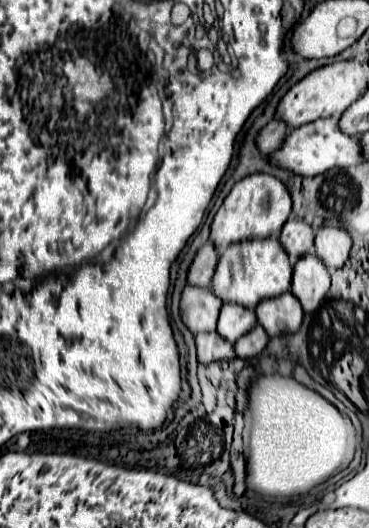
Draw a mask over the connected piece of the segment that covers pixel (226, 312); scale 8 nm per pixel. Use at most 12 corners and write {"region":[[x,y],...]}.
{"region":[[225,303],[217,333],[235,343],[255,325],[255,313]]}

